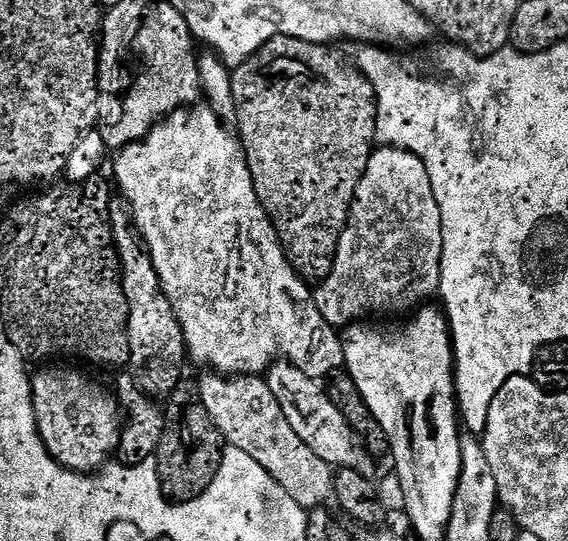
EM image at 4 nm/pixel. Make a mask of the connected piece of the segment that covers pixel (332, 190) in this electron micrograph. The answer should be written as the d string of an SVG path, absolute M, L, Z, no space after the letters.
M277 36L272 38L252 58L248 58L239 68L233 69L230 81L232 82L232 98L236 102L236 135L242 141L242 151L246 154L248 170L252 174L252 182L256 190L256 198L260 198L260 206L268 214L272 226L278 235L278 241L290 259L291 266L297 270L299 276L307 282L321 282L332 274L334 259L340 246L340 238L346 229L350 217L350 207L354 205L356 186L360 186L360 178L364 178L364 170L368 170L368 158L376 147L378 134L378 99L374 93L372 82L357 67L346 65L346 60L333 47L324 44L304 42L300 38Z

